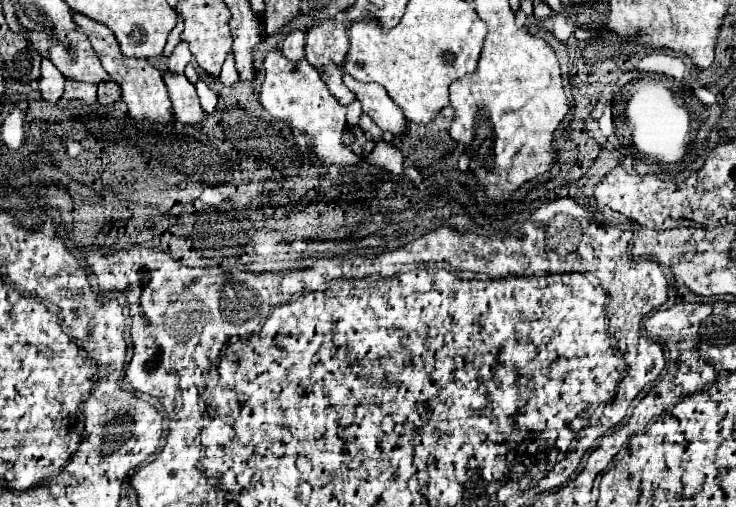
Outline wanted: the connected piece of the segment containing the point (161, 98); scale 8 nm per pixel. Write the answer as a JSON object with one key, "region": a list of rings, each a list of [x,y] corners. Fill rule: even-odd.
{"region":[[[73,13],[73,21],[89,37],[91,47],[95,49],[95,53],[99,55],[99,59],[103,63],[103,69],[111,75],[111,79],[115,83],[119,83],[121,99],[127,103],[129,115],[135,119],[151,119],[151,121],[159,121],[159,123],[171,121],[173,113],[171,113],[169,93],[167,93],[167,87],[163,83],[161,71],[155,69],[151,63],[147,63],[147,59],[135,59],[135,57],[121,55],[121,49],[117,47],[115,35],[109,29],[105,29],[103,23],[97,23],[97,21],[81,15],[81,13]]]}

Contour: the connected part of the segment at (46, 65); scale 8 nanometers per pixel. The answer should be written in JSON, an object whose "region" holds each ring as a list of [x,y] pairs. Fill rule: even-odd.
{"region":[[[41,59],[39,91],[41,91],[43,99],[47,99],[47,101],[57,101],[57,99],[63,95],[63,85],[65,85],[63,73],[61,73],[49,59]]]}

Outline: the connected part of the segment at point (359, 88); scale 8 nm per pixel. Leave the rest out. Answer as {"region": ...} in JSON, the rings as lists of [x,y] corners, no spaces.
{"region":[[[343,73],[343,83],[357,95],[363,111],[381,127],[381,131],[391,131],[393,135],[405,131],[405,115],[389,99],[385,87],[381,87],[379,83],[361,83],[347,73]]]}

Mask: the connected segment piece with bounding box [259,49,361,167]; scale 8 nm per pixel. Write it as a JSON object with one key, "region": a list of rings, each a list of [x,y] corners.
{"region":[[[271,49],[265,55],[263,67],[265,67],[265,81],[261,83],[261,93],[259,93],[261,105],[273,117],[279,117],[279,119],[287,121],[289,125],[309,133],[313,155],[323,161],[323,165],[327,165],[327,167],[343,165],[343,161],[345,161],[345,167],[355,165],[361,157],[355,155],[349,147],[343,147],[343,143],[341,143],[341,133],[347,127],[345,105],[341,105],[341,103],[337,103],[337,99],[333,99],[333,95],[325,87],[325,81],[321,79],[319,71],[315,67],[311,67],[307,63],[307,59],[301,59],[301,61],[287,59],[285,55],[281,55],[279,49]]]}

